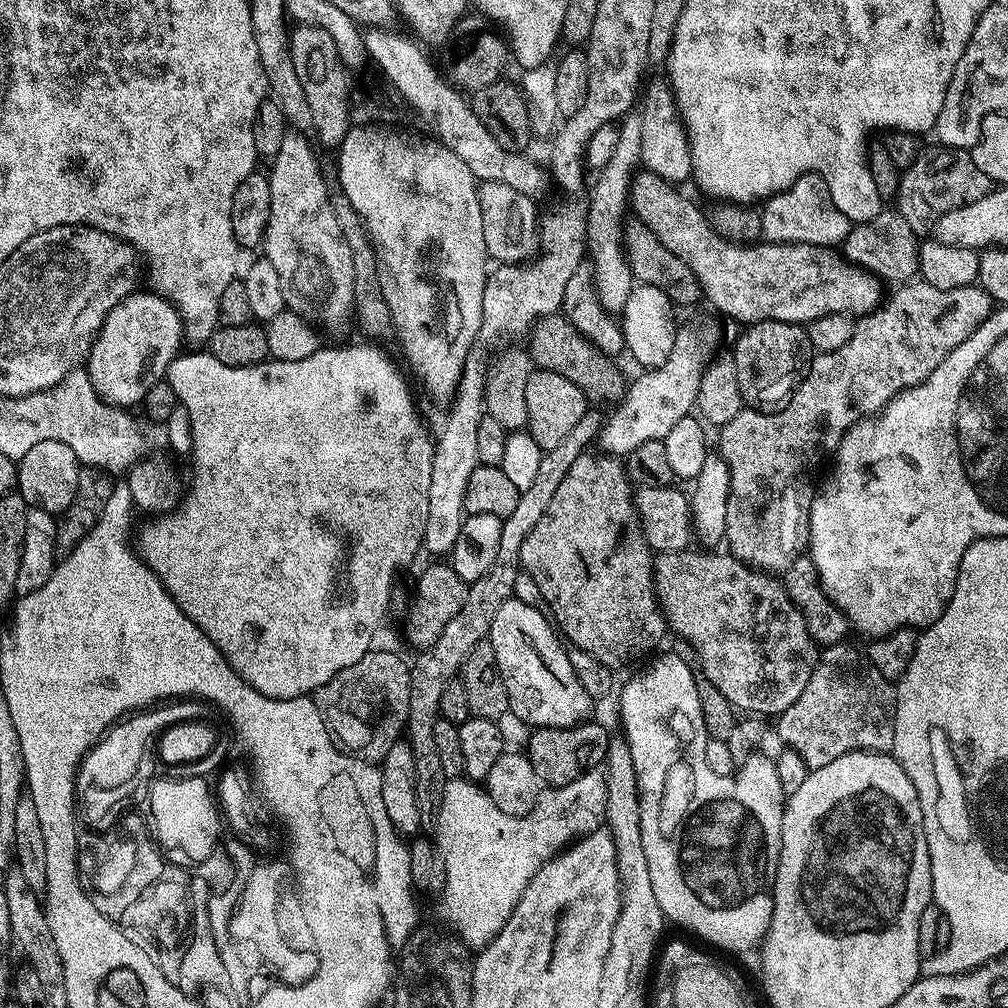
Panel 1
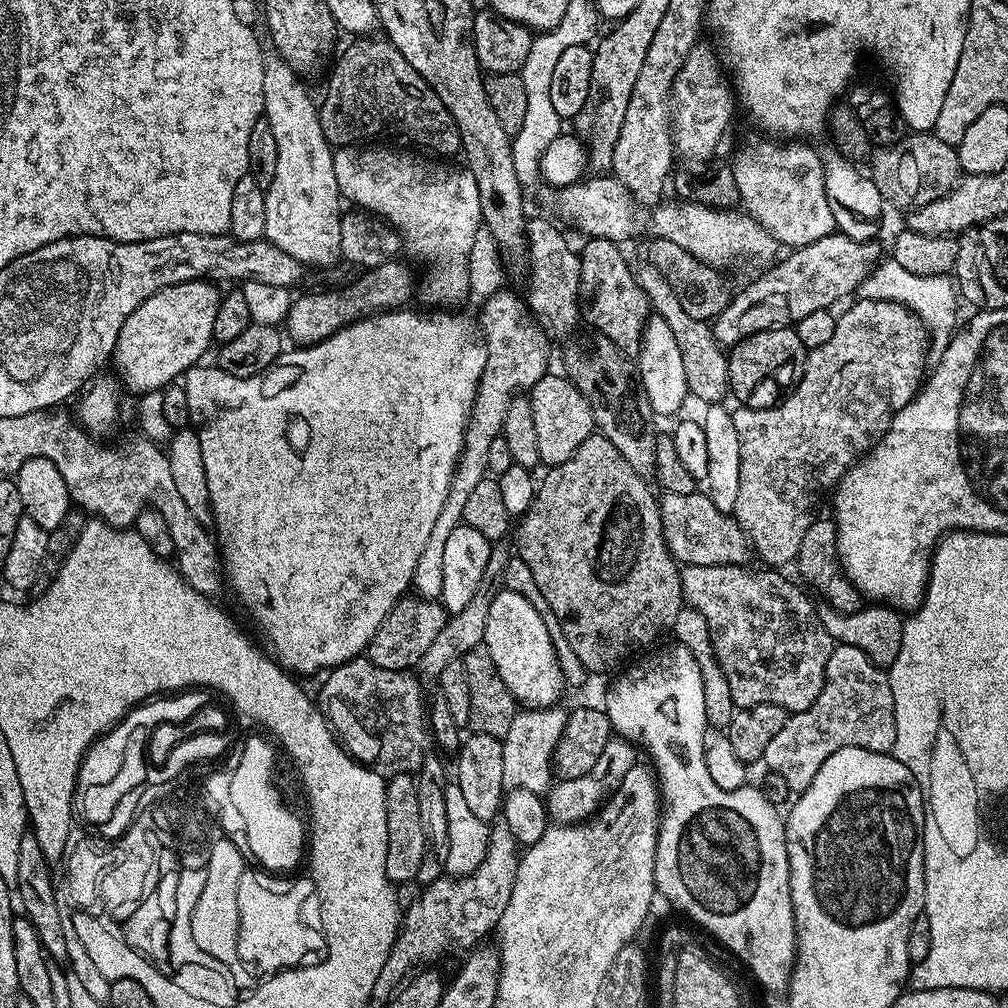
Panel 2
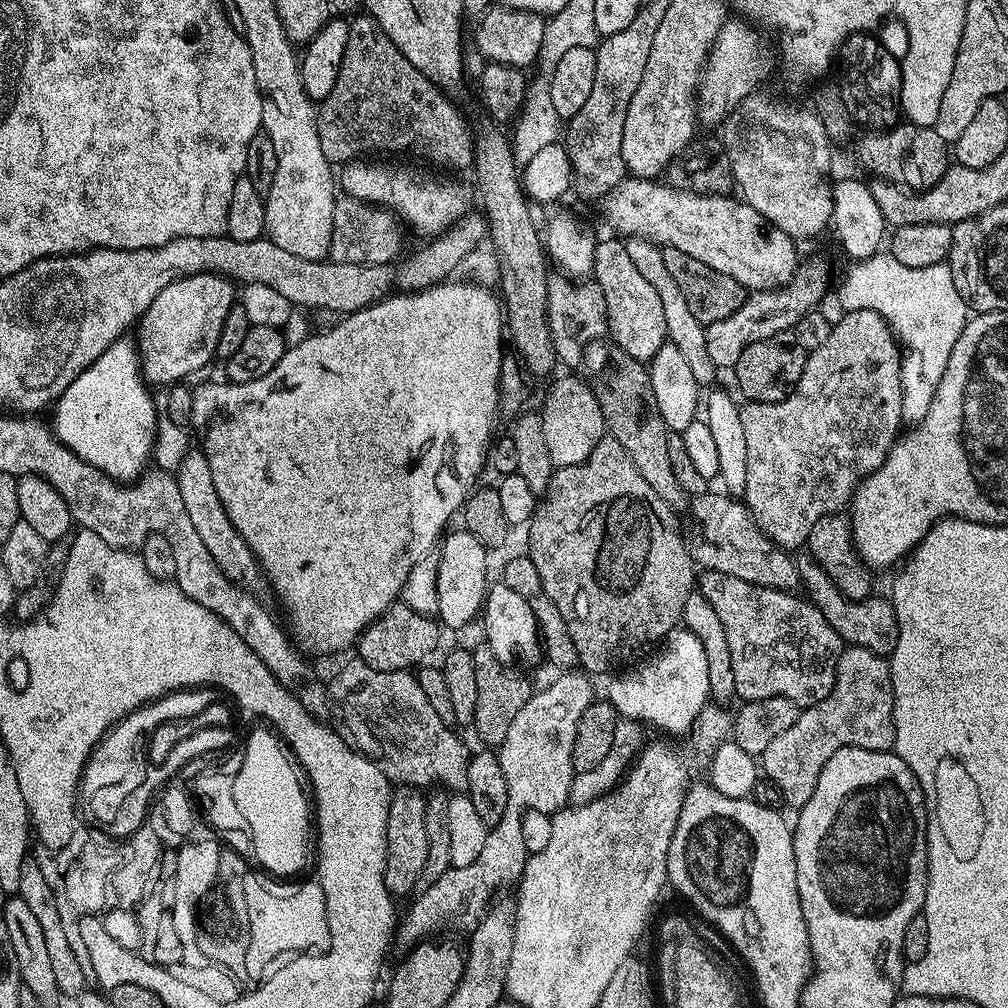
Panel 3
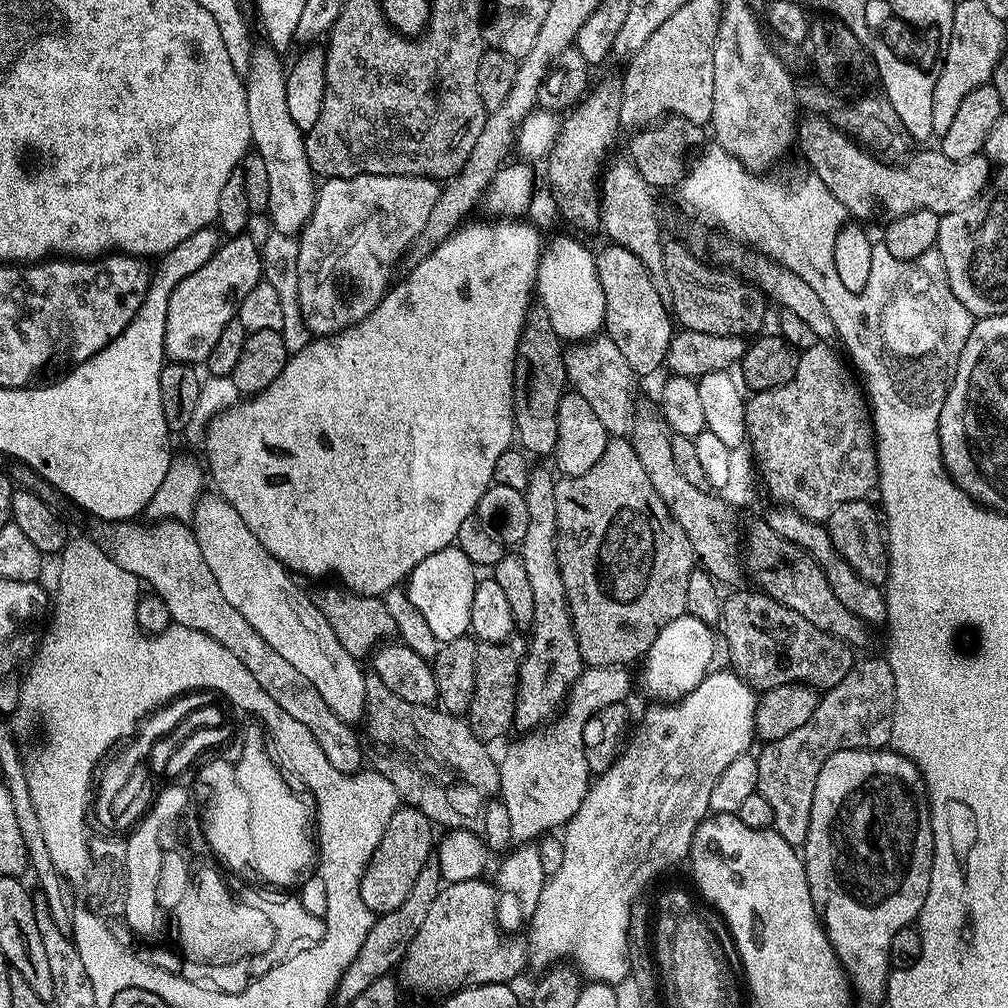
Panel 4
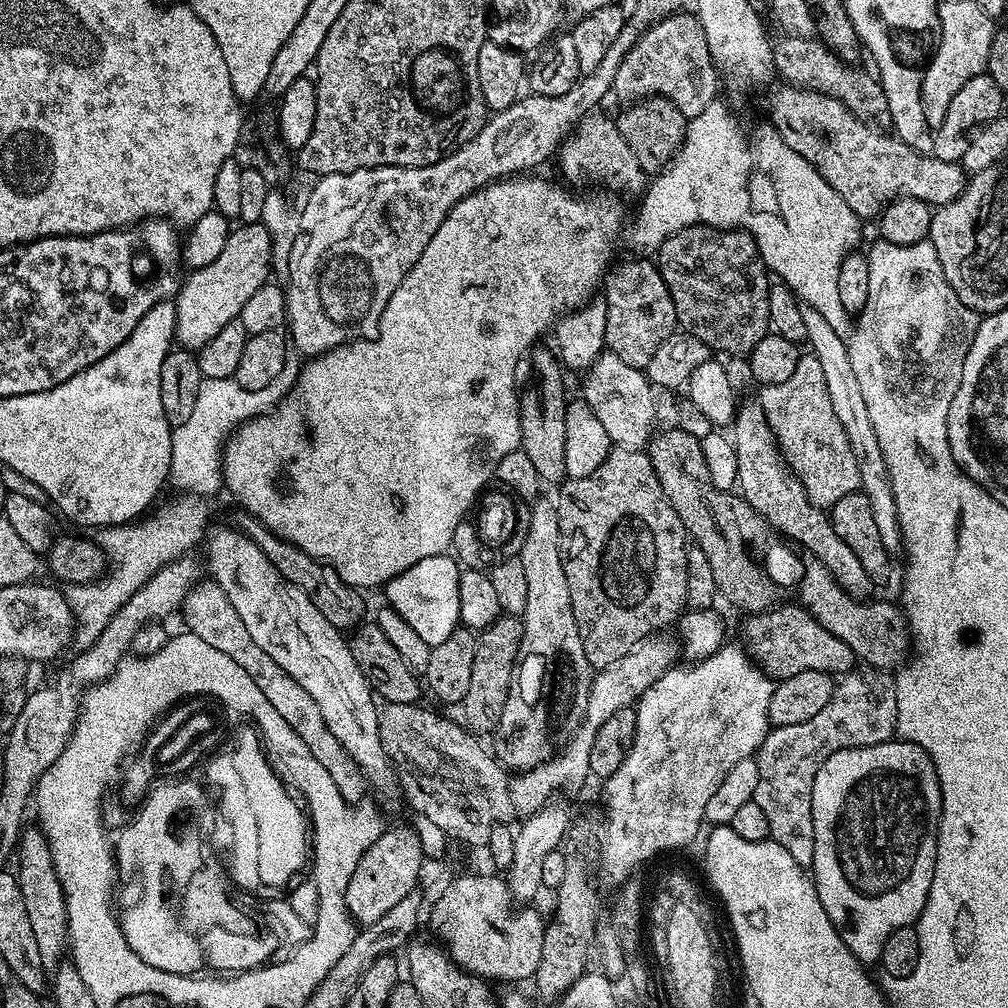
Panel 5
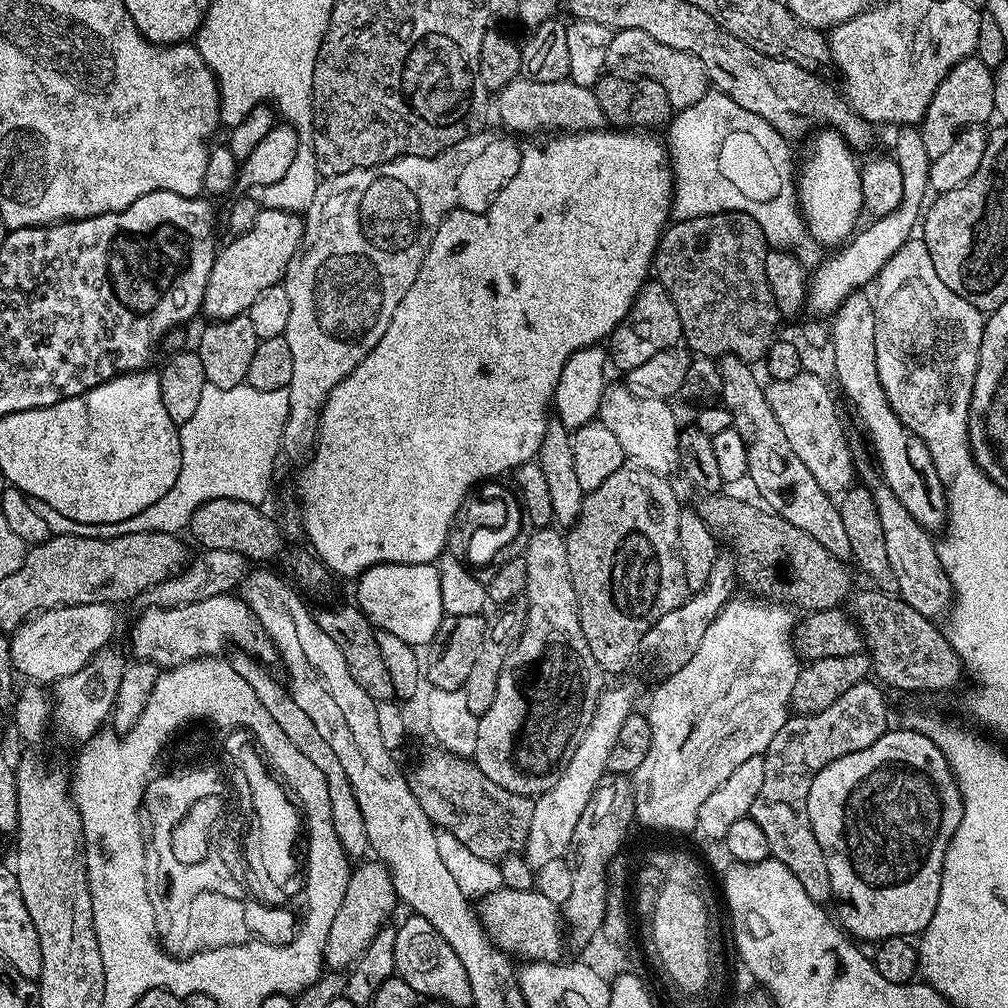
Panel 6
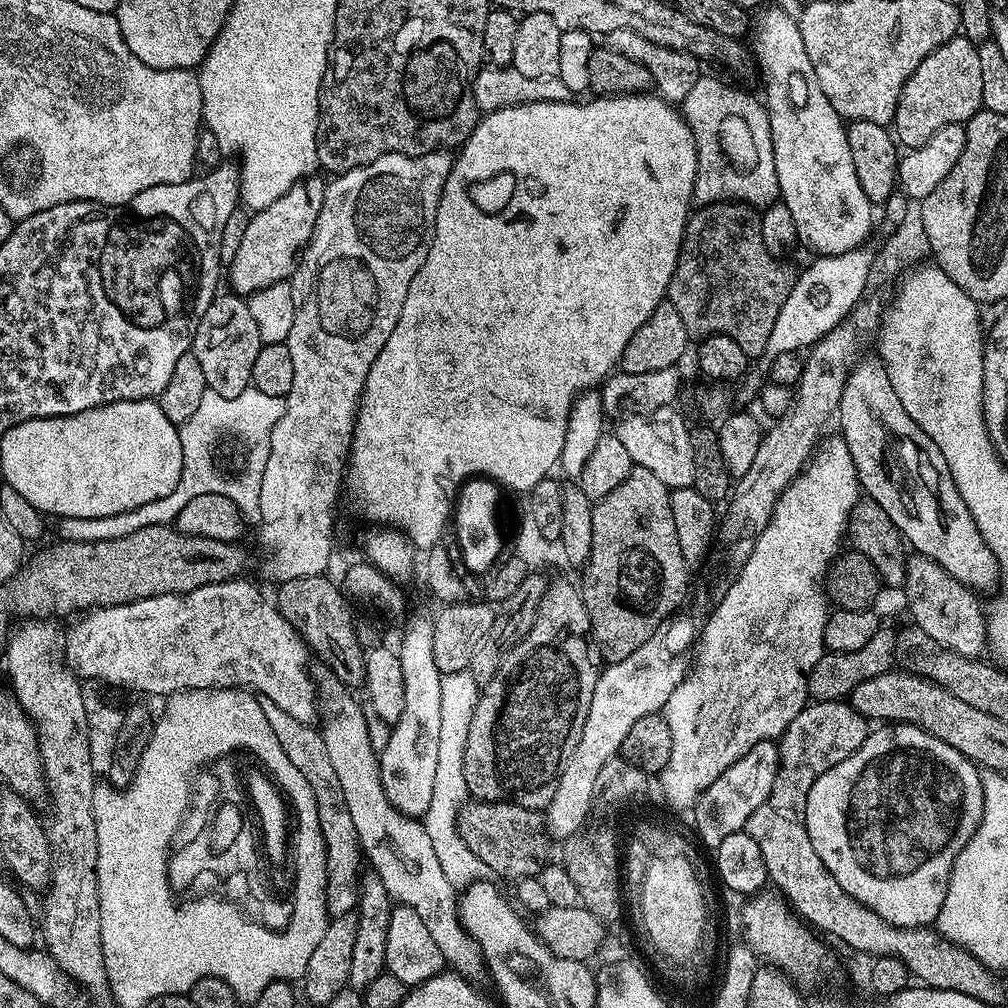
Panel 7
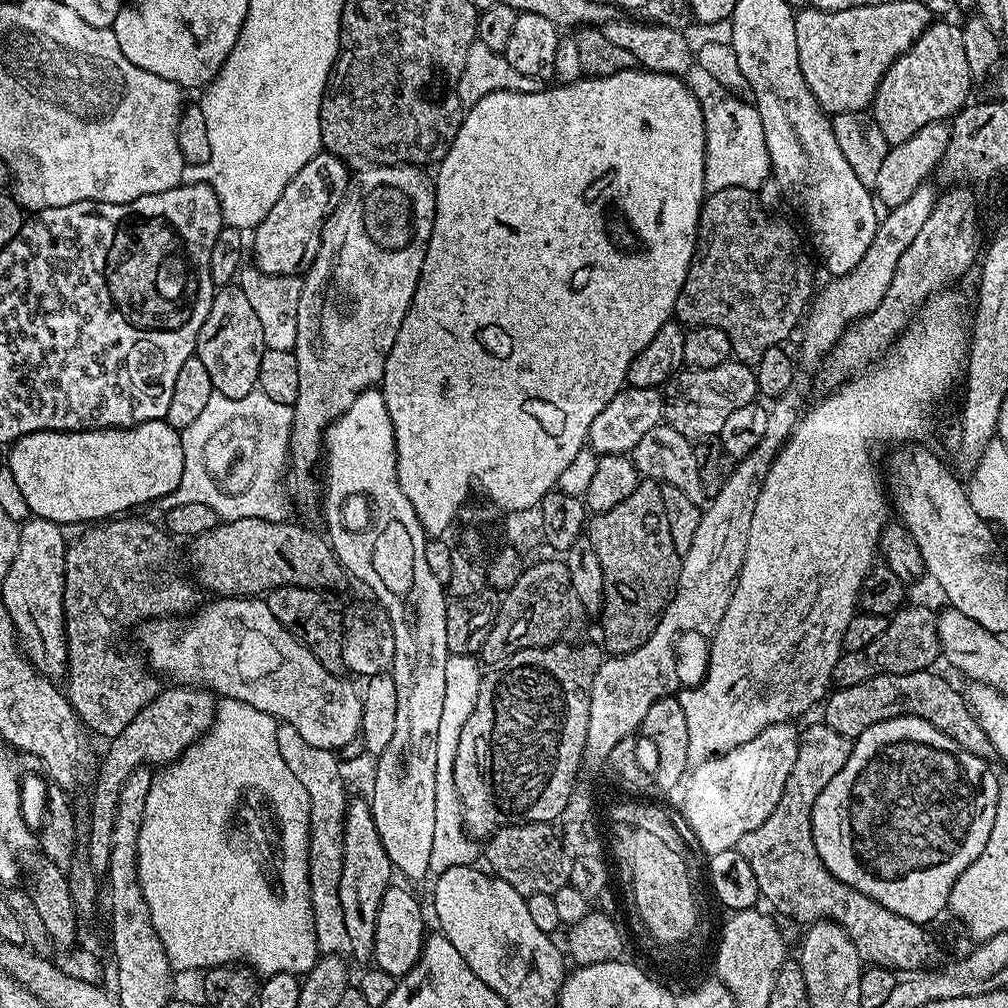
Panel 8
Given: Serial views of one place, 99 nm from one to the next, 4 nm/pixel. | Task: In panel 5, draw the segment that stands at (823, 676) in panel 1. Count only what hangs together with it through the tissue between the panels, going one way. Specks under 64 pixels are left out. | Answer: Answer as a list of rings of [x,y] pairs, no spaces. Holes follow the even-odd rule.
[[[860,666],[839,677],[838,686],[833,687],[830,702],[826,702],[825,708],[820,713],[814,714],[810,722],[802,722],[802,726],[772,728],[760,744],[760,751],[754,757],[760,775],[754,799],[758,806],[762,806],[762,810],[766,810],[771,839],[780,844],[782,850],[786,850],[786,854],[790,854],[790,858],[794,858],[794,862],[801,864],[805,870],[811,869],[814,862],[812,795],[814,778],[818,778],[818,770],[822,770],[822,762],[826,762],[830,754],[838,754],[838,750],[874,746],[893,739],[896,736],[897,714],[898,694],[895,675],[882,668]]]

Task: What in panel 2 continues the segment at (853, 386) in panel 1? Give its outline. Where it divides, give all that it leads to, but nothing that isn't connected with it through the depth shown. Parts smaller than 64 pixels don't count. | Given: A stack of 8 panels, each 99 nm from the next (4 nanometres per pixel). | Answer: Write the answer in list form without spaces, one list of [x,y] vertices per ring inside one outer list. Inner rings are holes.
[[[862,298],[844,313],[839,313],[834,338],[830,338],[826,346],[818,346],[807,353],[802,365],[804,377],[792,396],[773,408],[740,406],[732,412],[741,465],[737,501],[731,515],[744,532],[751,551],[772,564],[768,566],[791,565],[795,561],[798,546],[802,546],[802,534],[809,526],[809,521],[804,520],[800,500],[806,499],[808,492],[816,487],[835,485],[852,466],[857,454],[870,448],[887,432],[892,424],[888,417],[888,388],[892,388],[896,404],[905,408],[920,391],[925,379],[920,364],[924,364],[924,332],[920,332],[916,316],[908,316],[904,308],[875,304],[872,299]]]

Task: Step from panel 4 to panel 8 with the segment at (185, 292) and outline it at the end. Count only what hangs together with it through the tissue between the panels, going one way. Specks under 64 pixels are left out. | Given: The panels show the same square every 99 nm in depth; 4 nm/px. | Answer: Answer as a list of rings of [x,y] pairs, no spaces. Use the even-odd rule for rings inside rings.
[[[323,150],[316,153],[282,190],[282,198],[274,202],[270,214],[250,236],[250,256],[255,267],[266,274],[295,276],[314,262],[320,249],[320,235],[329,214],[340,205],[340,199],[348,188],[350,169],[344,161]]]

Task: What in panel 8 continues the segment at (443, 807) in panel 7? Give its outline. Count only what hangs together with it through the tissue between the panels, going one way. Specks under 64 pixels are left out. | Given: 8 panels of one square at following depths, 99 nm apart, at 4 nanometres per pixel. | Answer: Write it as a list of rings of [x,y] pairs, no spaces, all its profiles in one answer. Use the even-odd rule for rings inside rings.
[[[449,655],[446,662],[446,698],[442,701],[442,722],[438,722],[436,739],[436,769],[434,770],[434,842],[430,845],[430,869],[439,874],[450,870],[452,866],[472,864],[475,861],[476,848],[473,837],[464,827],[464,811],[454,786],[454,754],[458,750],[458,738],[466,718],[470,718],[478,702],[478,690],[482,679],[482,664],[475,655]]]

